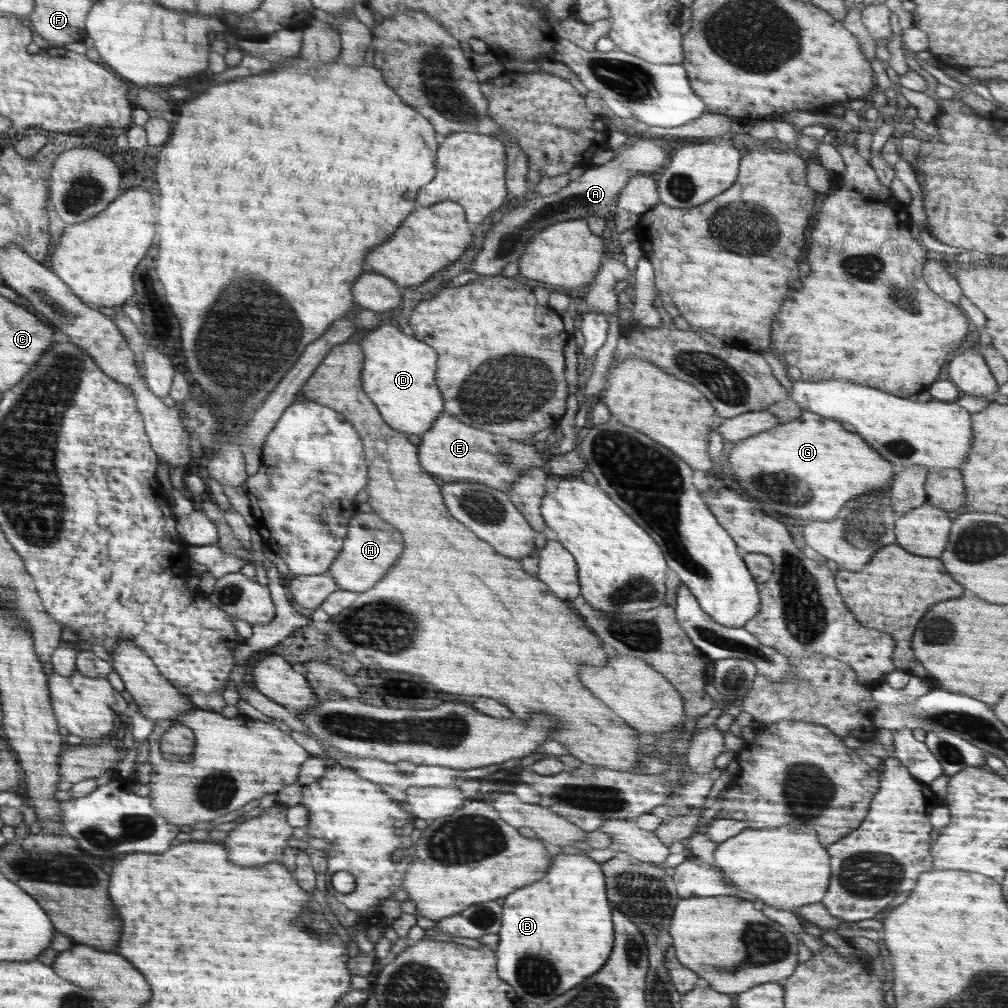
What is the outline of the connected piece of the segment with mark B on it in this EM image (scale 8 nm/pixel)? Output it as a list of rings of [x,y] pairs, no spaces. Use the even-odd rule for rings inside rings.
[[[584,854],[556,856],[548,874],[542,880],[528,884],[522,890],[512,892],[504,898],[501,927],[497,934],[500,938],[494,951],[498,976],[514,988],[522,1004],[528,1002],[534,1006],[542,1006],[552,998],[568,992],[588,976],[596,974],[606,964],[614,944],[612,908],[606,898],[606,882],[600,864],[592,862]]]

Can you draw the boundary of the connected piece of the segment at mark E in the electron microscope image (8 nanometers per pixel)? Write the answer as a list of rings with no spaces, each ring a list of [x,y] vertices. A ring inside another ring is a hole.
[[[446,411],[420,438],[420,464],[442,483],[480,482],[507,492],[529,468],[541,468],[546,463],[546,456],[537,451],[532,443],[468,426]]]

